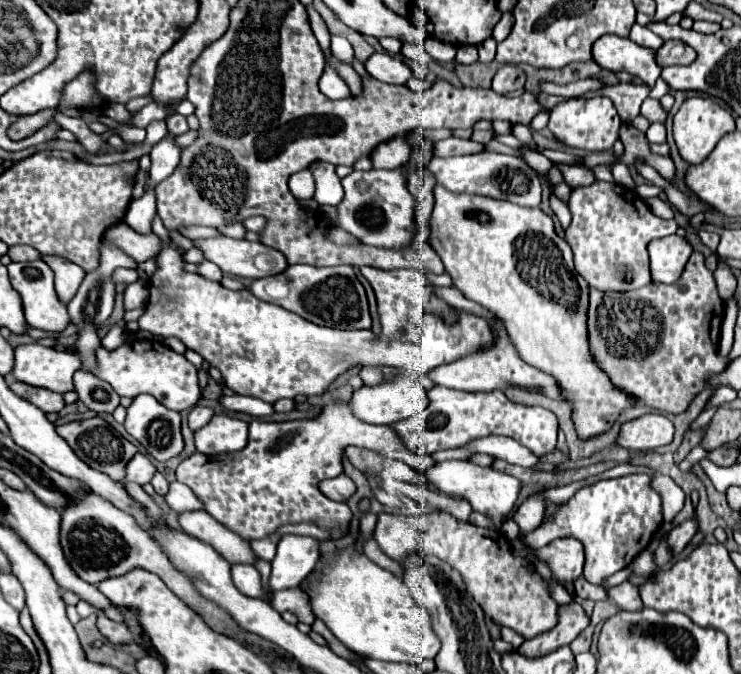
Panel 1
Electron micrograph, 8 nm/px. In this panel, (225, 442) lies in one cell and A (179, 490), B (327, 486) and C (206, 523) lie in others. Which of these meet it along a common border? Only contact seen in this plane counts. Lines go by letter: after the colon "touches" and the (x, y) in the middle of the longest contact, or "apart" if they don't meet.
A: apart
B: apart
C: apart

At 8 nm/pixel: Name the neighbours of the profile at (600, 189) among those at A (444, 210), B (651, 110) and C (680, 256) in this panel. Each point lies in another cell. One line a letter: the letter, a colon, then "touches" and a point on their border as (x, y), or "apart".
A: touches (574, 263)
B: apart
C: touches (648, 253)

